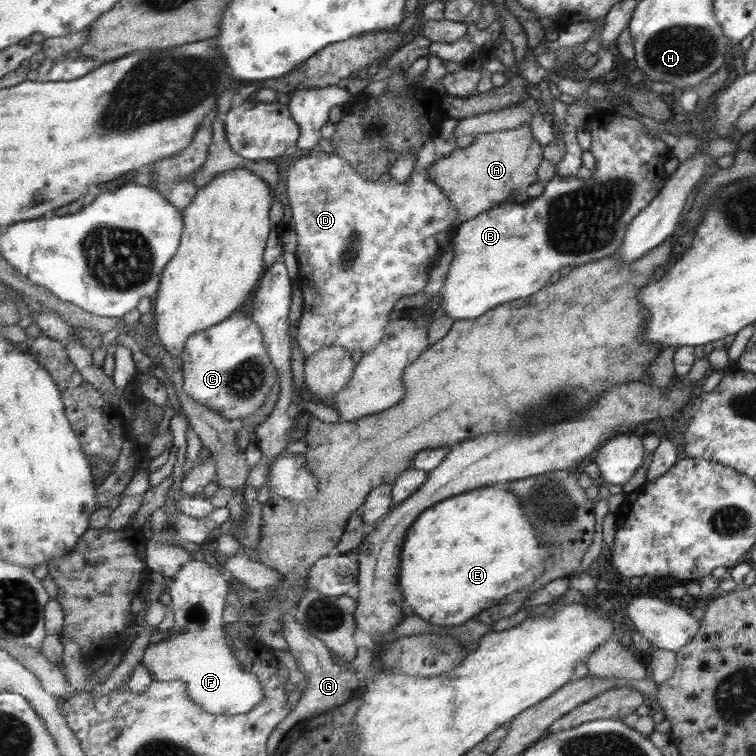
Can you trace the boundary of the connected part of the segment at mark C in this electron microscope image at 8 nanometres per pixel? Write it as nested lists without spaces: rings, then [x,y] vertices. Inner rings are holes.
[[[237,308],[224,321],[193,335],[185,342],[180,354],[182,393],[229,421],[257,411],[278,380],[259,328],[251,318],[251,308]]]

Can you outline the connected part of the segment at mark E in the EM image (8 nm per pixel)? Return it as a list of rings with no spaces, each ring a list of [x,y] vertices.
[[[497,483],[497,486],[481,487],[446,498],[425,509],[405,530],[397,589],[404,604],[411,606],[413,614],[430,625],[450,627],[463,624],[481,610],[500,605],[513,592],[528,589],[537,576],[541,576],[549,550],[543,548],[537,539],[539,535],[531,528],[527,516],[523,516],[519,500],[507,490],[505,484]]]

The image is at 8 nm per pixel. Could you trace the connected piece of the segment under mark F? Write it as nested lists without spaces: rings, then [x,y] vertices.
[[[197,559],[187,560],[173,576],[168,592],[171,603],[169,608],[175,627],[181,628],[178,635],[159,642],[150,643],[146,652],[143,652],[140,662],[150,674],[153,681],[180,681],[185,683],[185,695],[205,713],[211,715],[241,715],[251,713],[254,707],[262,700],[263,685],[259,683],[254,674],[243,671],[237,663],[235,655],[229,649],[230,638],[223,631],[223,610],[225,606],[225,594],[227,594],[227,582],[221,578],[217,570],[207,566],[205,561],[197,562]]]

